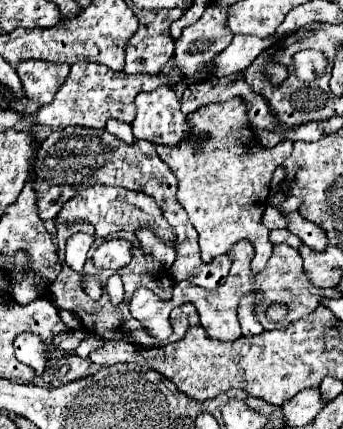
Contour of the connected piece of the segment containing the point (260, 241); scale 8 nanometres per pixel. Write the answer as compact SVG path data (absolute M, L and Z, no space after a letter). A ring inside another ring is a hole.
M242 97L218 105L204 105L186 117L190 135L174 147L156 145L158 157L174 169L178 177L178 201L188 211L194 229L200 235L200 255L204 263L226 253L232 243L250 239L256 249L250 271L258 275L270 255L270 231L262 225L272 173L292 153L290 141L280 141L276 147L262 147L248 123L248 109Z

